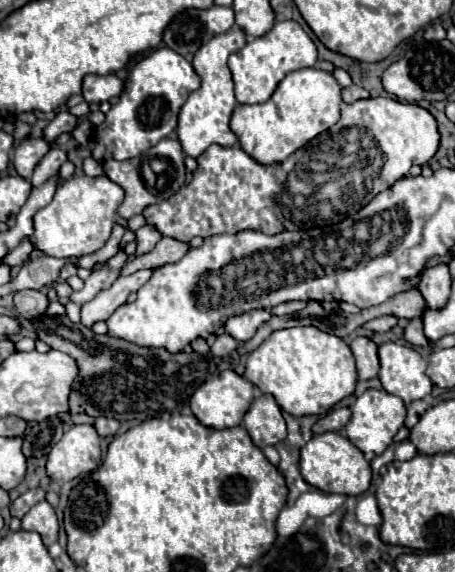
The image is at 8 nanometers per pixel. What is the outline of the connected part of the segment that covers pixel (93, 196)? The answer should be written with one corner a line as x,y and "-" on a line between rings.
86,174
62,180
48,206
34,214
34,246
54,258
84,256
100,250
110,238
114,214
124,200
124,190
108,176
90,178

